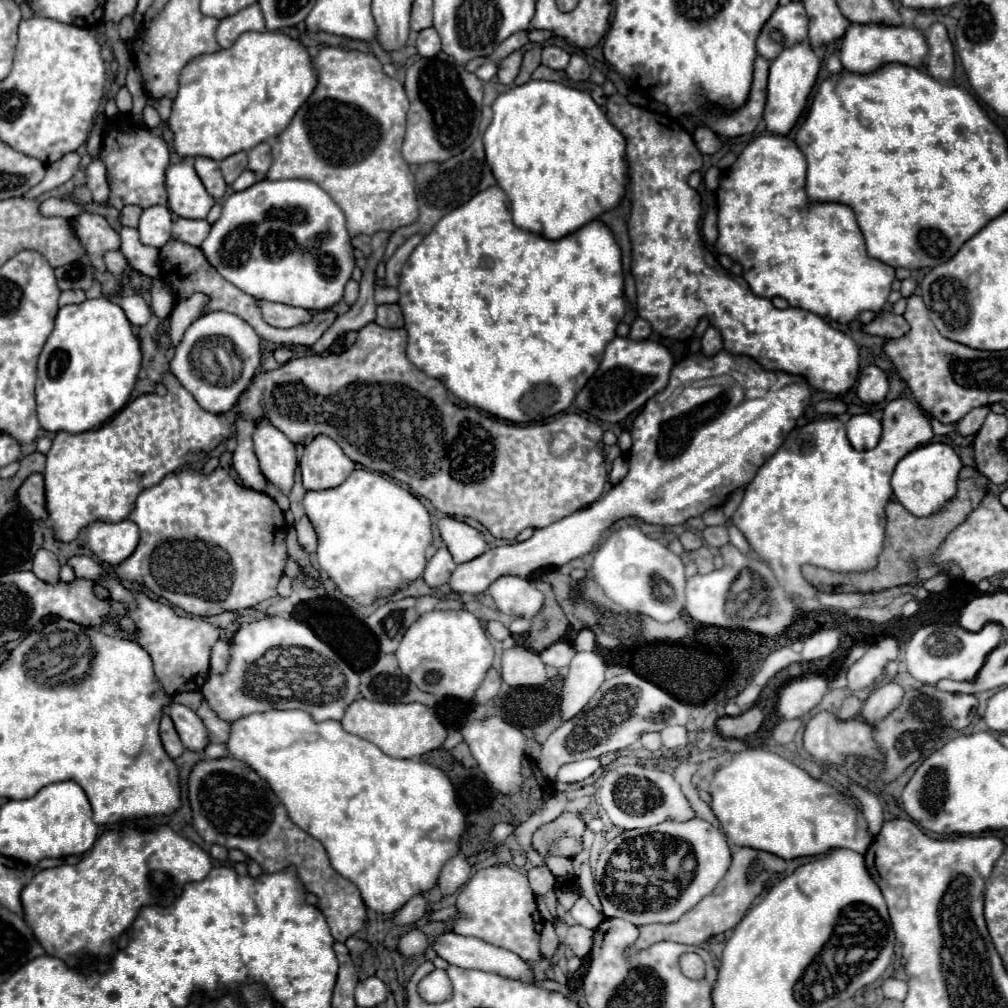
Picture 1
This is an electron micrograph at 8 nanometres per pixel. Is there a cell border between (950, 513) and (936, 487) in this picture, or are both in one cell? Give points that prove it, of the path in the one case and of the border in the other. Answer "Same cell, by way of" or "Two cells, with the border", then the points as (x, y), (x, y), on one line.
Two cells, with the border (893, 498), (898, 500), (915, 516), (930, 516), (938, 512), (947, 503), (947, 500), (951, 500), (955, 496), (959, 472), (964, 466)

